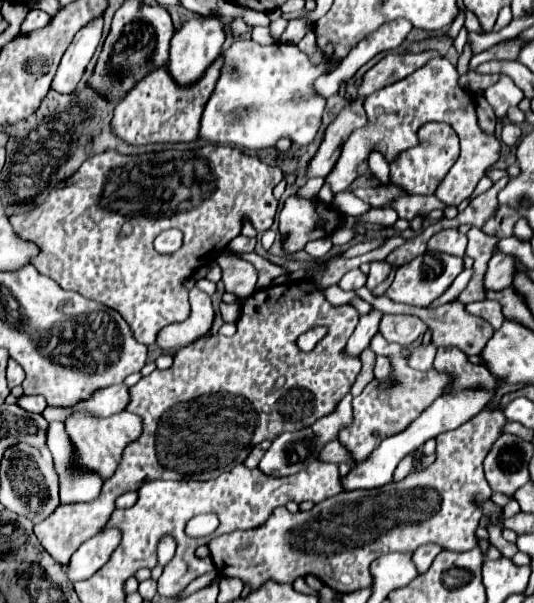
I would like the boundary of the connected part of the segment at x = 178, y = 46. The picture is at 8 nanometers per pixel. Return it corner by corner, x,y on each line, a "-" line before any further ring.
197,17
197,19
183,23
183,27
173,35
171,47
169,47
167,69
169,69
169,75
173,77
173,81
179,87
195,85
205,75
205,71
213,65
213,61
221,55
223,39
225,39
223,25
217,17

